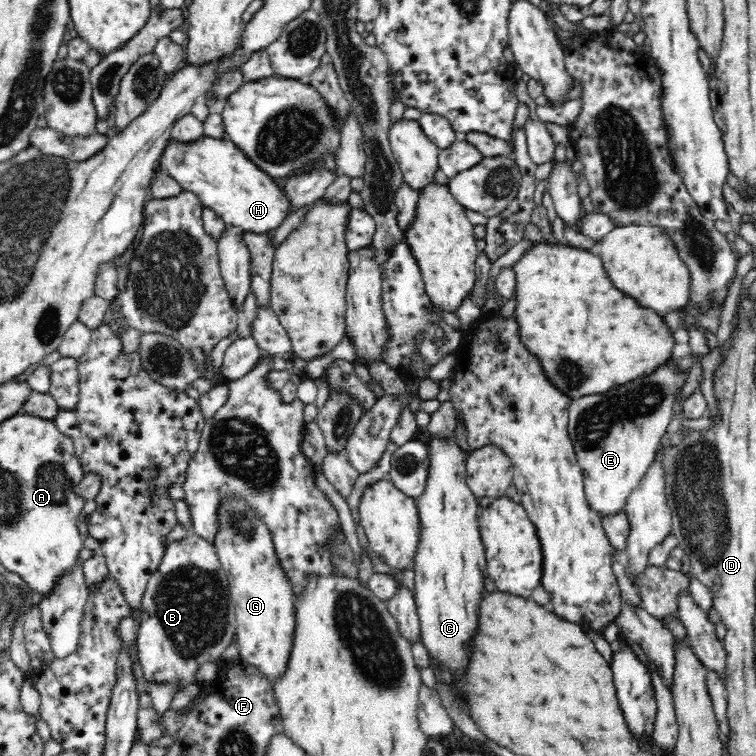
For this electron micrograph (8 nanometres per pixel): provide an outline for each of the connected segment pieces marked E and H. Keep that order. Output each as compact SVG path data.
M672 362L672 366L664 366L652 376L624 384L604 396L592 394L571 401L568 432L583 470L585 499L598 518L624 513L630 493L654 460L660 438L671 420L676 394L688 374L690 372L678 372Z
M204 136L198 142L182 144L170 140L166 150L158 163L158 171L168 172L173 179L176 179L184 191L190 191L198 196L202 204L214 209L222 220L235 229L254 234L273 233L283 225L286 217L292 211L292 201L287 191L283 189L282 182L271 174L262 170L243 150L240 150L234 142L228 139L210 138Z

